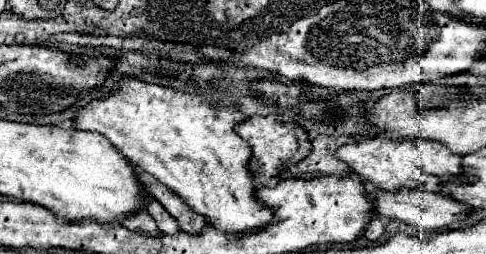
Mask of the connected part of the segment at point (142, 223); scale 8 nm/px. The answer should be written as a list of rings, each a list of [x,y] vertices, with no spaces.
[[[141,209],[141,211],[135,211],[133,215],[127,215],[125,219],[121,219],[121,223],[127,229],[133,229],[133,231],[143,231],[143,233],[149,233],[149,235],[159,235],[159,229],[157,229],[153,217],[147,213],[147,209]]]

